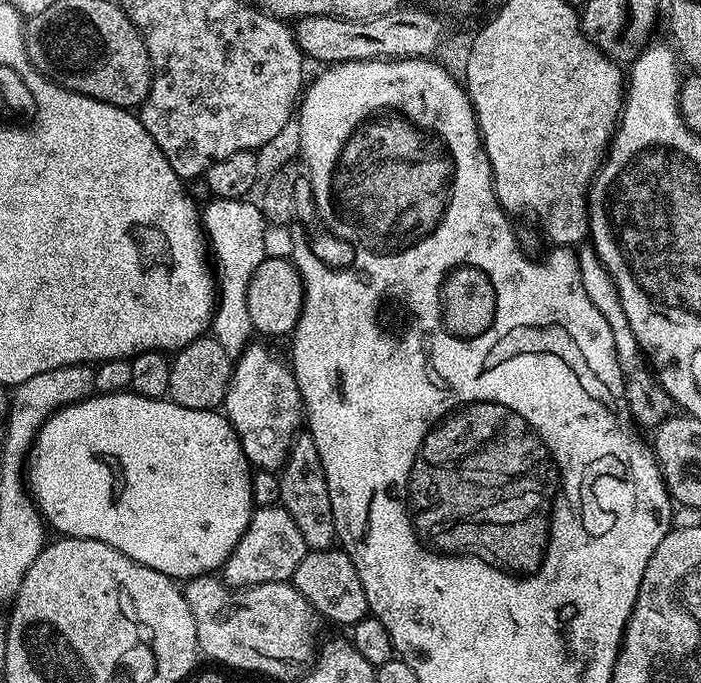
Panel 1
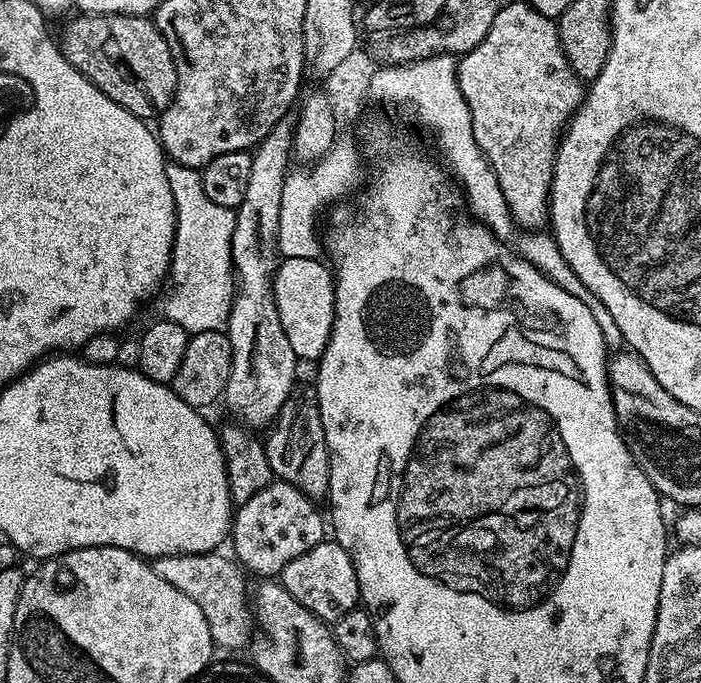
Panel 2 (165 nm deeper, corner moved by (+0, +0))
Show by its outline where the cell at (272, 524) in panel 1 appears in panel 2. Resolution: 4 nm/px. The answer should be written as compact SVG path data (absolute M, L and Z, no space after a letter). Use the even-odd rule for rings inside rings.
M273 482L258 490L250 502L235 509L230 529L235 559L249 573L257 572L257 577L279 577L286 562L294 562L298 554L306 554L306 550L318 546L326 538L326 516L316 508L319 508L317 501L283 482Z

